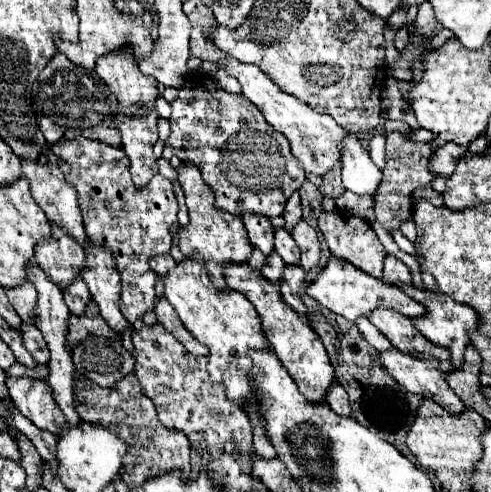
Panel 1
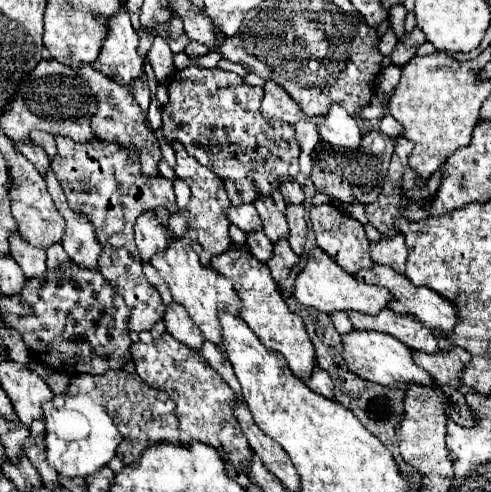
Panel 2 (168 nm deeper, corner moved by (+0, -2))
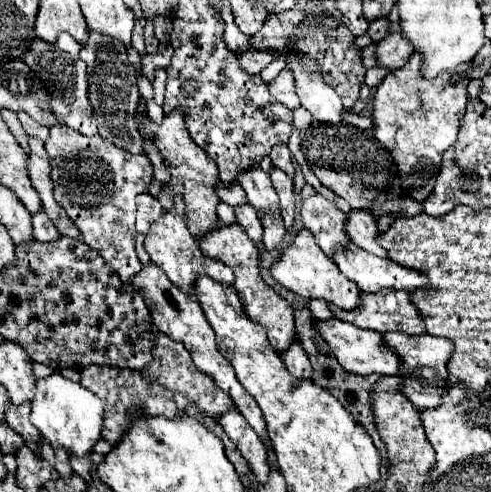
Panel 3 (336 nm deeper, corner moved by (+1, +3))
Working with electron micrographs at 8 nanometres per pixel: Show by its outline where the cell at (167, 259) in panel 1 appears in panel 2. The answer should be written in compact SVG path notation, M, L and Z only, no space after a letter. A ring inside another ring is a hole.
M144 212L138 216L134 226L136 246L140 252L140 258L148 262L156 252L162 252L168 246L168 234L162 226L160 218L154 212Z

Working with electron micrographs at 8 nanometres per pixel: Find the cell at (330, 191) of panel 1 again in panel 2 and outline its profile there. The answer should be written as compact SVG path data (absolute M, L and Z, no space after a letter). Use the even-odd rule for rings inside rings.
M382 132L366 134L356 150L342 150L342 148L336 148L336 146L320 140L312 152L314 168L312 168L310 178L316 186L316 190L326 192L334 200L350 202L350 204L352 202L370 204L370 202L376 202L376 198L382 190L392 152L394 152L394 140L384 136Z

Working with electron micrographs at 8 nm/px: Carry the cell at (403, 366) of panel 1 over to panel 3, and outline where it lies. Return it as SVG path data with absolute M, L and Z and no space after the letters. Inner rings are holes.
M329 319L329 321L319 321L317 329L321 337L329 343L333 355L337 361L343 365L345 371L355 373L355 375L399 375L401 373L401 359L395 357L395 353L383 343L383 333L371 331L371 329L359 329L353 323L339 321L339 319Z

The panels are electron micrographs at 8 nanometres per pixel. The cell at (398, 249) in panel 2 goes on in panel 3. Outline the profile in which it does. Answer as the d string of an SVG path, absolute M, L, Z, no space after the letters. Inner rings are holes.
M357 209L351 215L347 215L347 233L357 247L379 257L389 257L387 251L383 251L383 247L379 247L377 243L379 237L377 221L367 209Z

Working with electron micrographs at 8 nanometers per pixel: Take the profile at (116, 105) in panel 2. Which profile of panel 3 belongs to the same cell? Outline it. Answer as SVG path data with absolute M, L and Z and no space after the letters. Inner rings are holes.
M67 33L59 35L57 43L47 43L41 39L35 39L31 43L31 49L23 55L23 61L41 77L41 81L45 81L45 85L49 87L53 99L51 99L51 111L57 115L57 119L83 133L83 135L97 135L97 123L95 123L95 115L91 113L91 101L87 99L87 87L89 87L89 73L87 73L87 65L85 61L79 59L79 51L81 45Z

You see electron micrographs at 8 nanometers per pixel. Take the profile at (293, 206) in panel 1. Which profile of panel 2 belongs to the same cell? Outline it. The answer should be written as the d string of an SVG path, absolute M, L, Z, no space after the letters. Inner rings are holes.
M284 176L280 180L280 192L282 192L286 204L302 204L304 202L304 192L302 192L300 184L290 176Z

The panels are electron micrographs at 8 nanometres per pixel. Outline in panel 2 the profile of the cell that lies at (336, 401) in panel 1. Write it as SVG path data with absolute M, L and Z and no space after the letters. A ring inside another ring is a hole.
M316 366L312 370L312 376L306 380L306 386L326 398L332 398L332 380L330 380L328 372L324 372L320 366Z

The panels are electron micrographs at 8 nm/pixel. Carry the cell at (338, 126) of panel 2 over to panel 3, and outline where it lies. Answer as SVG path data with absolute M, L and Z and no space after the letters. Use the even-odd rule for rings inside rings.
M293 59L291 71L295 75L301 105L313 115L313 119L329 125L343 123L345 107L339 95L321 79L319 67L309 59L303 61Z

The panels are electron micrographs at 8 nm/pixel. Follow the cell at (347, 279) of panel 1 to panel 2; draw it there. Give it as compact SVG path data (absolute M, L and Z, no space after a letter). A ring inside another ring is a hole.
M314 248L308 254L308 260L304 264L304 268L300 270L300 274L296 276L294 282L294 290L292 290L294 298L298 302L302 302L304 306L312 306L324 314L330 314L334 310L356 310L356 312L364 312L364 314L376 314L382 308L386 308L392 300L390 292L386 288L376 288L370 284L360 284L356 278L352 278L348 272L344 272L324 250Z

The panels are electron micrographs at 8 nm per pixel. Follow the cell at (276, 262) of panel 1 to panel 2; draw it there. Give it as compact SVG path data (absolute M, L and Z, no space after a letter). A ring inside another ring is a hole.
M262 230L256 232L248 232L246 234L246 242L250 252L260 260L260 262L268 262L272 256L272 242L268 240L268 236L264 236Z

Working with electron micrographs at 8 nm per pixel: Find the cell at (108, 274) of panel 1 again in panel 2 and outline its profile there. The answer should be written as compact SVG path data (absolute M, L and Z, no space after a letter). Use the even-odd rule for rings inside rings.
M48 168L46 176L46 188L58 208L58 212L64 216L66 220L66 230L64 230L64 236L62 236L62 246L66 250L66 254L76 262L80 264L82 268L88 268L88 270L98 270L96 264L98 264L98 256L100 256L100 244L98 240L94 238L94 228L92 224L78 212L74 212L68 202L66 202L66 196L60 188L60 182L56 180L52 168Z

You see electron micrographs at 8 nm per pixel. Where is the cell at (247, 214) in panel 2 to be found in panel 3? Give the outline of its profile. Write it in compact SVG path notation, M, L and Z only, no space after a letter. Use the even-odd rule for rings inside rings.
M235 181L235 185L231 189L227 189L225 185L217 185L217 195L223 203L231 205L231 207L239 207L239 205L247 205L247 195L245 191L239 187L239 183Z

